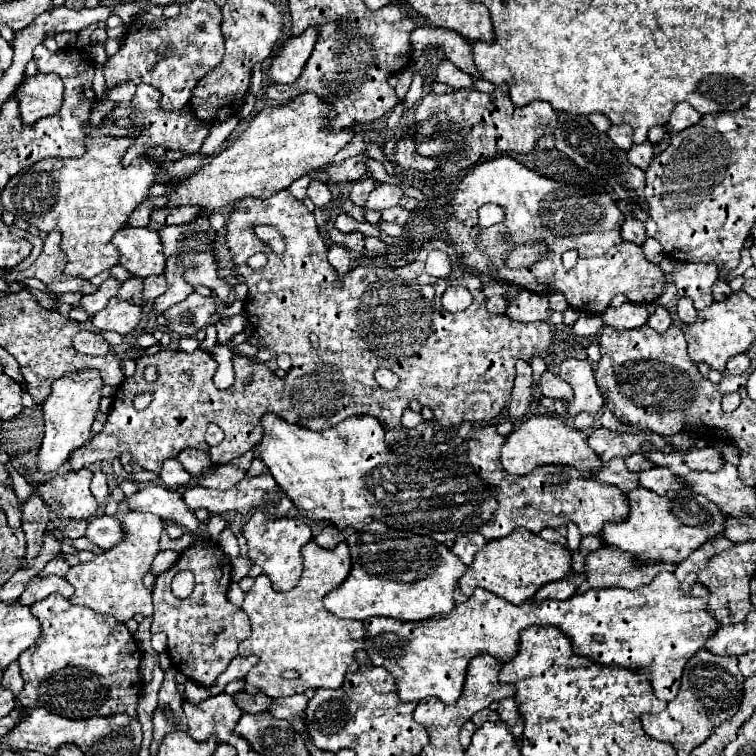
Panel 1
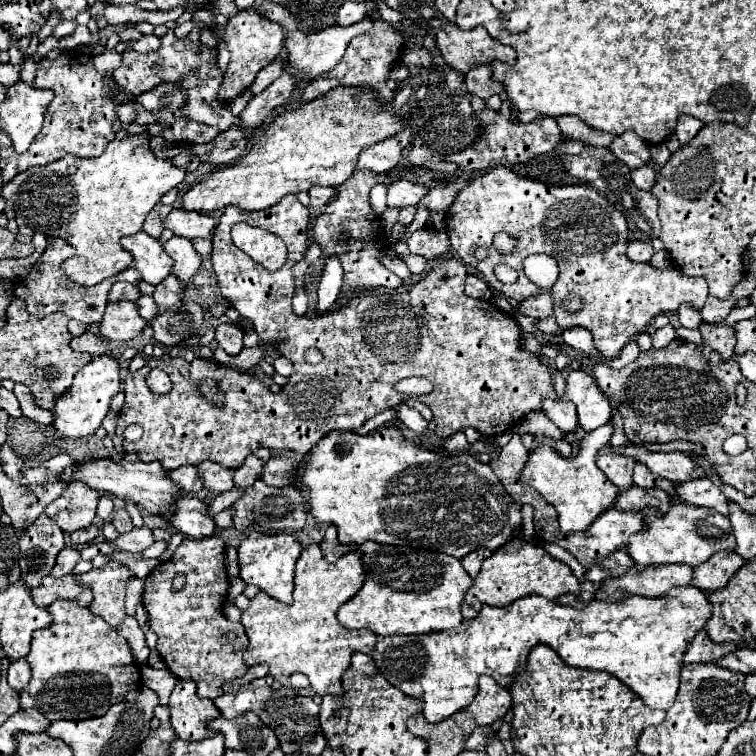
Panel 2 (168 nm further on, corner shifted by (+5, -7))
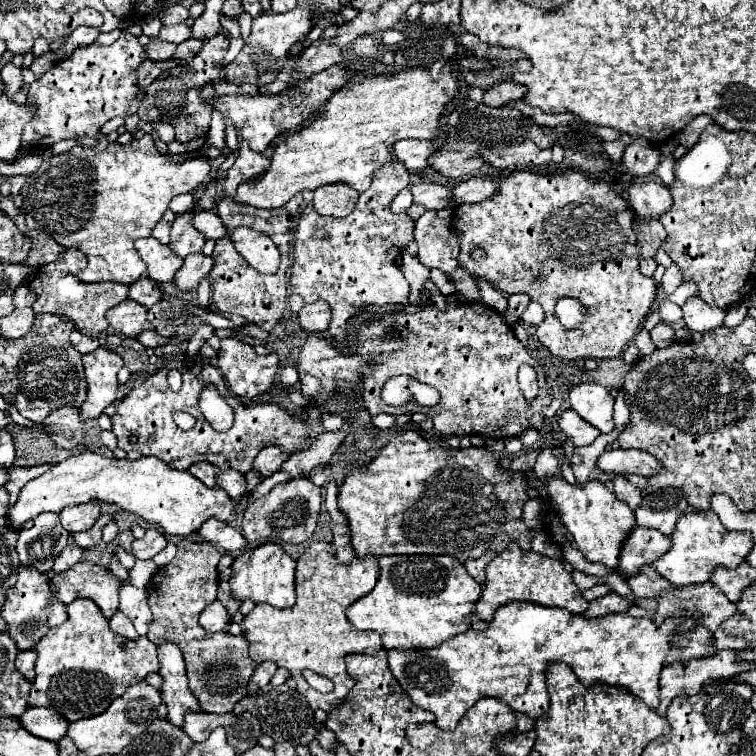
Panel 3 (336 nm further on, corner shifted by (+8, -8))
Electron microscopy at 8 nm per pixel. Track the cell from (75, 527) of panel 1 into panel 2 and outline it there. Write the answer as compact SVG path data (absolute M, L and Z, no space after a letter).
M91 525L91 527L83 529L83 531L71 533L69 537L71 537L73 545L87 545L87 543L91 543L91 541L95 541L99 537L99 529L97 529L97 525Z

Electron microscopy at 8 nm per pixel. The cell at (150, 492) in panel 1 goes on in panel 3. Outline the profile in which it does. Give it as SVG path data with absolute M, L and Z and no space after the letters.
M208 518L208 522L204 522L200 526L200 532L196 532L202 540L210 542L210 544L220 544L222 550L240 550L246 546L244 536L232 528L226 522L220 522L218 518Z

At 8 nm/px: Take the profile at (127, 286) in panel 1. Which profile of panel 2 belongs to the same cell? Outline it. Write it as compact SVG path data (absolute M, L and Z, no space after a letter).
M143 295L143 297L137 301L137 307L139 307L139 313L141 313L141 317L143 317L145 321L151 321L153 317L159 315L159 307L157 307L155 299L149 297L149 295Z

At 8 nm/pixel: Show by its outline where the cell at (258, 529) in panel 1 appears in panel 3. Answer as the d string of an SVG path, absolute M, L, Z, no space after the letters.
M266 542L246 550L242 556L234 560L230 588L232 588L232 594L240 600L250 598L254 602L266 602L276 608L290 608L296 602L294 572L296 572L296 560L290 558L280 544Z

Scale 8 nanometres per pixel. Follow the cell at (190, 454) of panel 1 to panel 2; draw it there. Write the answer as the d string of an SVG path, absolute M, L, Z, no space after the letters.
M205 461L201 465L197 465L199 469L199 475L203 477L205 481L205 487L209 491L231 491L235 485L233 485L233 471L223 467L223 465L217 465L217 463L211 463L211 461Z

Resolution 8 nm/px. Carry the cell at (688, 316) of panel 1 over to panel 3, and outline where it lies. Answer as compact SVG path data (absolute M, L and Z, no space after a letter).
M698 296L688 298L686 304L682 306L682 312L684 312L684 324L692 332L716 330L722 326L722 320L724 320L722 308L712 308L706 302L702 302Z

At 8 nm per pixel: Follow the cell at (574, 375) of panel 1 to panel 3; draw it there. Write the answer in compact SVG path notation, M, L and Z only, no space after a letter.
M590 382L576 384L570 390L568 402L570 402L570 408L576 410L596 430L606 434L614 428L614 422L612 422L614 398L604 386L590 384Z

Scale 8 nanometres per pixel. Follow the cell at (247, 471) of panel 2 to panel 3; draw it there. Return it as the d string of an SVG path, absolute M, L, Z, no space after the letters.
M270 446L270 448L260 450L260 454L254 458L252 468L254 468L262 478L268 478L270 474L274 474L274 472L280 470L282 462L284 462L288 456L290 456L290 452L284 452L284 450L280 450L280 448L272 448L272 446Z

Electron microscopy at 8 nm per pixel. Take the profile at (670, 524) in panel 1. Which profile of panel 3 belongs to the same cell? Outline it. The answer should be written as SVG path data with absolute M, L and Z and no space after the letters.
M696 510L690 514L682 514L678 518L676 530L672 534L672 546L662 558L652 562L652 568L666 578L670 584L684 586L684 584L702 584L710 580L710 574L716 566L736 568L740 562L744 562L746 554L752 548L752 536L748 532L730 532L726 530L718 516L712 510Z

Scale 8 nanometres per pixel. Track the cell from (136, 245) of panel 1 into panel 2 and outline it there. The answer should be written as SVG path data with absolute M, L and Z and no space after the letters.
M139 231L135 235L123 237L121 245L133 253L133 267L143 275L143 281L159 285L171 273L175 261L165 253L161 241L153 239L151 235Z

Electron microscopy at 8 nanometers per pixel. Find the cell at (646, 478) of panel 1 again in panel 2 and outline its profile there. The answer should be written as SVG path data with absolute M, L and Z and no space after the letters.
M691 479L685 481L681 485L675 487L675 493L691 505L699 505L699 507L709 507L715 509L717 513L721 513L723 517L729 517L729 499L723 495L723 491L713 485L709 479Z

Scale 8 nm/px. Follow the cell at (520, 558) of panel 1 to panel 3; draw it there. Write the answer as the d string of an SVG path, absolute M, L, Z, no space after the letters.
M512 544L508 550L498 554L488 566L486 566L486 580L482 584L482 594L476 602L476 616L484 622L490 622L494 616L494 610L502 604L522 600L522 602L534 602L542 606L556 606L564 608L572 614L584 614L588 608L588 602L584 600L578 586L572 582L572 574L560 560L552 560L546 556L540 556L532 550L524 552L520 546Z

